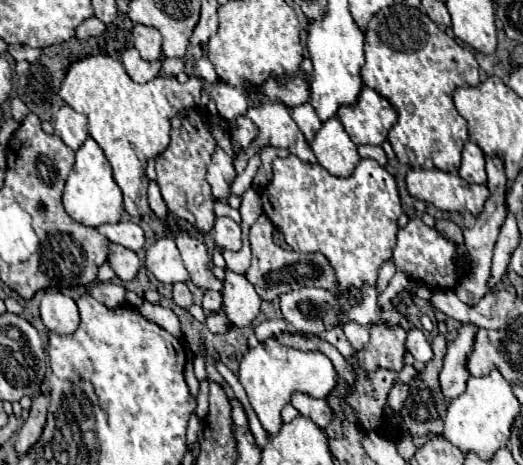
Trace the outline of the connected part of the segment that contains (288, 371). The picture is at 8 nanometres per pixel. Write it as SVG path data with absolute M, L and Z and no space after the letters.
M272 337L272 339L266 339L264 343L260 343L258 347L250 349L242 357L238 379L240 379L242 387L246 389L248 399L252 403L262 427L270 435L276 435L282 427L280 411L290 401L292 393L302 391L302 393L308 393L312 397L326 399L330 395L332 387L336 385L338 375L336 375L332 361L324 353L320 353L320 351L298 351L298 349L292 349L292 347L284 347Z

